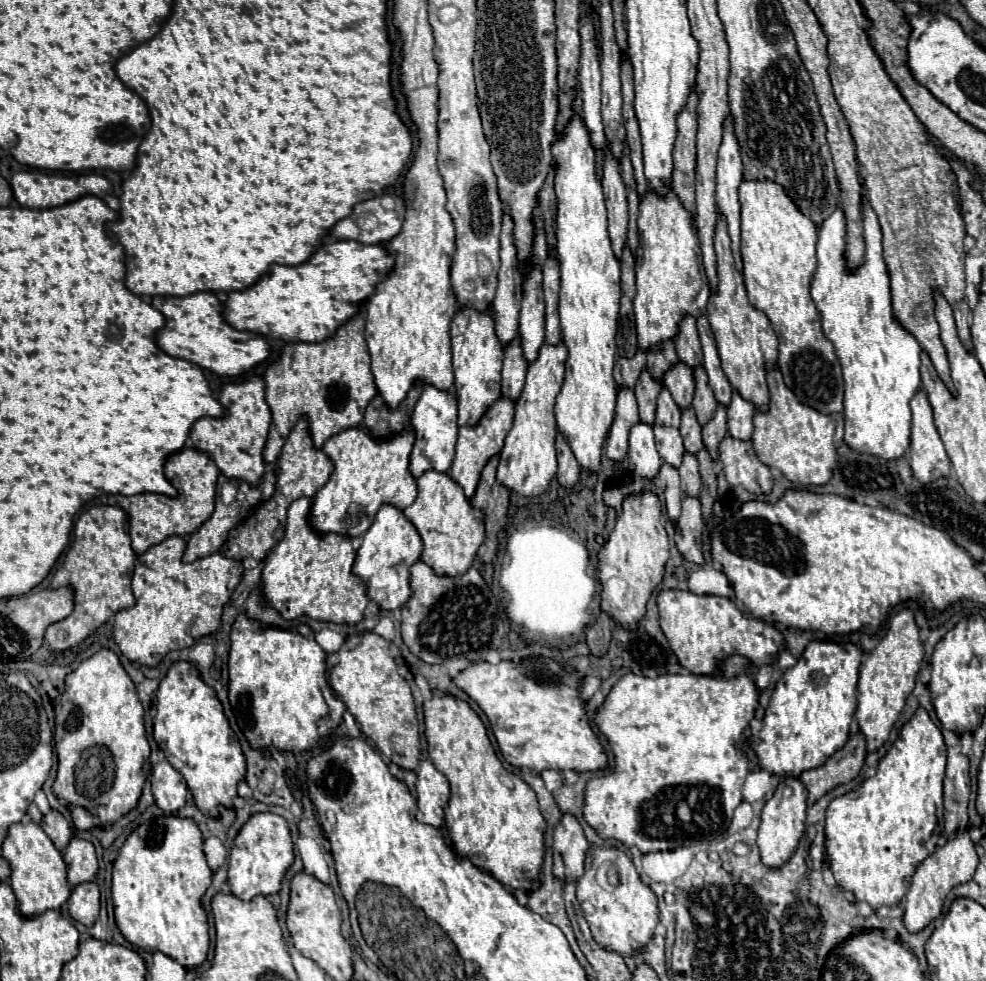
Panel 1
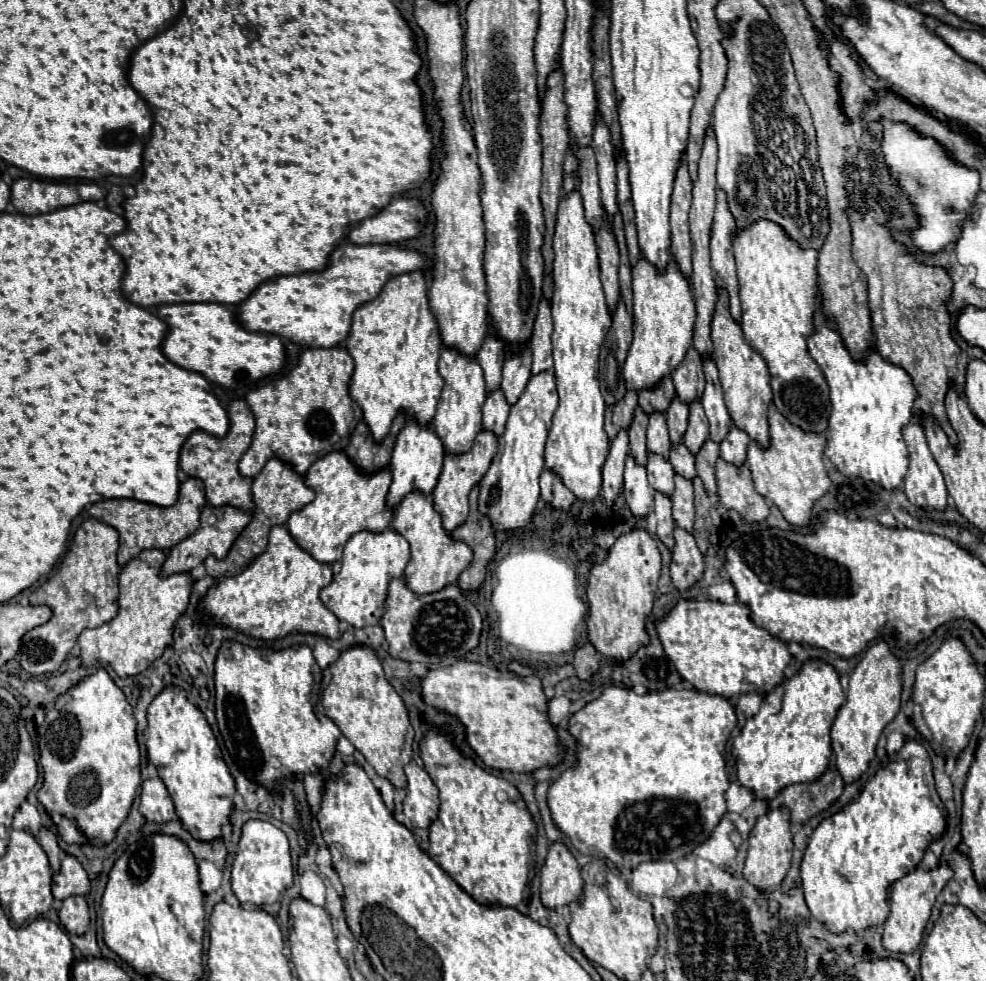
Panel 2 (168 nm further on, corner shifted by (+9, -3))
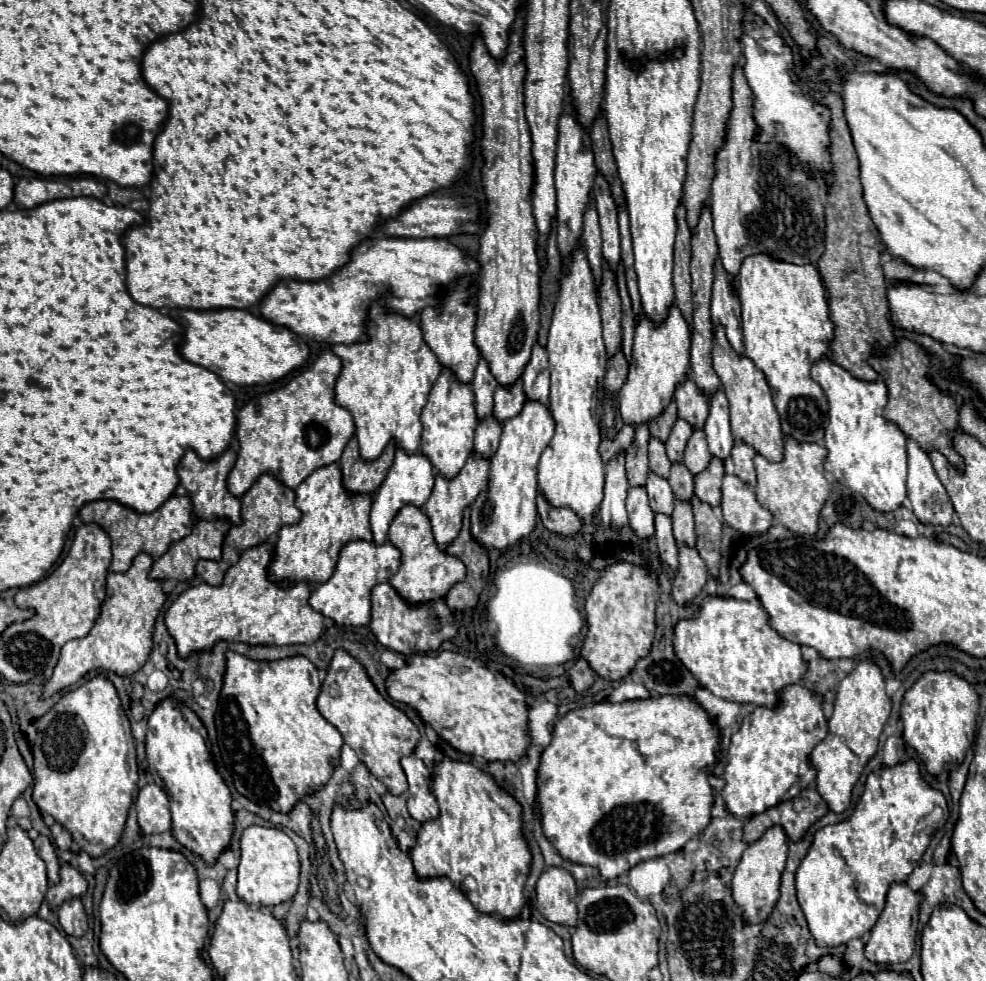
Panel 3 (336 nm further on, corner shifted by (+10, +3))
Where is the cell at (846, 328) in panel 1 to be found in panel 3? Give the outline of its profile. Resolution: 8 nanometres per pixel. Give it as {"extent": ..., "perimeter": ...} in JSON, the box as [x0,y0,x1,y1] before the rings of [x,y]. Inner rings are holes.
{"extent":[812,356,908,512],"perimeter":[[[826,356],[812,364],[812,378],[822,386],[830,404],[826,428],[828,456],[824,468],[832,472],[840,484],[860,492],[874,510],[892,512],[902,506],[906,498],[908,438],[894,422],[884,418],[888,404],[886,382],[882,378],[874,382],[860,380]]]}

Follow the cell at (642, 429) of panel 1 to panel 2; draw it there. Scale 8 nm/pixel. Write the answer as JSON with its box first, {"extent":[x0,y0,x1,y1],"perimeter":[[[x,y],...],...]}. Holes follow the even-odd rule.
{"extent":[623,456,653,518],"perimeter":[[[633,456],[627,458],[624,470],[623,498],[631,512],[639,518],[647,518],[653,510],[653,490],[649,488],[645,468],[639,466]]]}

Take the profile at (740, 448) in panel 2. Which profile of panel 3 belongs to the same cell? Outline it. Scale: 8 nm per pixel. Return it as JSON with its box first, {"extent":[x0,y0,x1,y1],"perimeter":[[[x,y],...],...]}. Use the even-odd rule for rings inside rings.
{"extent":[724,440,756,486],"perimeter":[[[734,440],[734,446],[732,446],[730,456],[724,460],[726,472],[728,474],[734,474],[740,480],[744,480],[744,482],[748,482],[748,484],[754,486],[756,484],[756,472],[754,472],[754,464],[752,464],[754,454],[756,452],[754,452],[752,446],[748,446],[742,440]]]}

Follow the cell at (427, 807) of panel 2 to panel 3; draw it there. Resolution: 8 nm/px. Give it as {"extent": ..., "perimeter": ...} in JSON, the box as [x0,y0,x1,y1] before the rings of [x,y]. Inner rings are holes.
{"extent":[402,756,438,822],"perimeter":[[[416,756],[402,758],[408,776],[408,812],[414,820],[426,822],[438,816],[438,802],[430,788],[430,768]]]}

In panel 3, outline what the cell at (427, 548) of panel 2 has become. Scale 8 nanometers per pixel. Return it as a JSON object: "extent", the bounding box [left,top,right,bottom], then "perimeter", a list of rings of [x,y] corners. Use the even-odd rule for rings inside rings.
{"extent":[388,504,466,602],"perimeter":[[[406,504],[392,520],[388,540],[402,552],[402,566],[400,570],[390,578],[390,584],[396,588],[396,592],[408,600],[408,602],[428,602],[436,598],[444,598],[448,590],[460,582],[466,574],[466,566],[460,558],[446,554],[444,550],[438,548],[434,534],[432,534],[432,524],[426,512],[414,504]]]}

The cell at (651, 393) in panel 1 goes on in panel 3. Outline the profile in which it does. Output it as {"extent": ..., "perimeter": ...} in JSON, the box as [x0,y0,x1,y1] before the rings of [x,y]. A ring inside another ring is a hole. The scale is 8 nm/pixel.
{"extent":[626,424,650,486],"perimeter":[[[638,424],[636,434],[634,434],[634,442],[626,450],[626,474],[628,474],[628,482],[632,486],[644,484],[646,476],[650,472],[650,468],[648,468],[648,452],[646,452],[648,440],[650,440],[648,426]]]}

